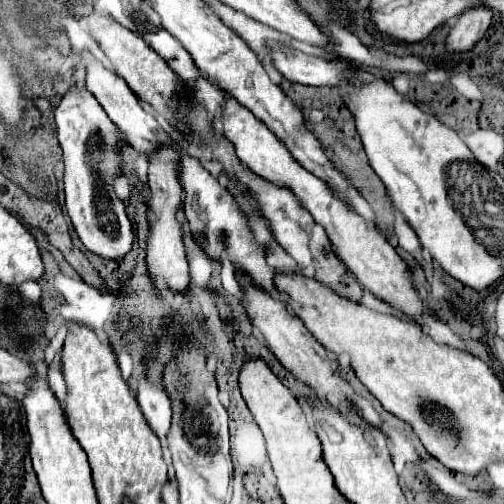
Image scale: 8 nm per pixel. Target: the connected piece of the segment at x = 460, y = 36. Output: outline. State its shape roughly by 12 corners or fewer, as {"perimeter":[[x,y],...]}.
{"perimeter":[[493,12],[461,14],[445,38],[447,54],[463,54],[485,36]]}

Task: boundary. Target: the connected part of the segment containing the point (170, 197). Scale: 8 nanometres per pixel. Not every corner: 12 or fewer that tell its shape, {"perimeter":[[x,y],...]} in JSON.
{"perimeter":[[149,154],[147,266],[173,294],[189,288],[177,210],[179,154]]}

